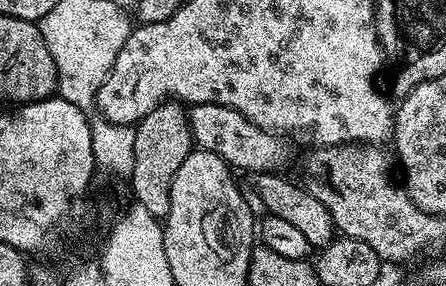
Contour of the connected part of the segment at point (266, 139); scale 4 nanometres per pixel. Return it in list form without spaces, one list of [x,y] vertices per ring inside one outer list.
[[[205,103],[190,106],[187,122],[191,128],[191,140],[205,151],[213,151],[213,155],[221,155],[232,170],[248,169],[251,175],[260,173],[279,173],[291,161],[291,149],[278,133],[270,133],[268,129],[257,127],[245,115],[233,111],[224,105]]]

